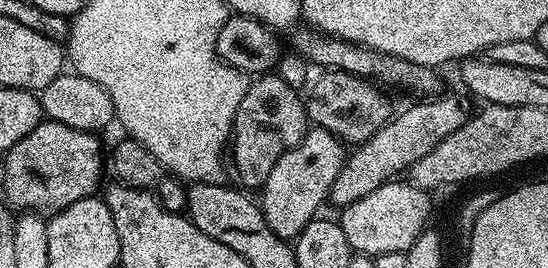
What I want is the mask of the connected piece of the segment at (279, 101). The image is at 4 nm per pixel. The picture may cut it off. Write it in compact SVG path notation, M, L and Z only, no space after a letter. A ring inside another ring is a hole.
M260 75L249 84L232 124L230 142L230 165L236 168L236 177L241 181L237 182L241 186L259 190L270 171L274 171L274 163L278 163L278 159L282 159L282 155L293 149L308 132L306 101L300 96L279 75Z

